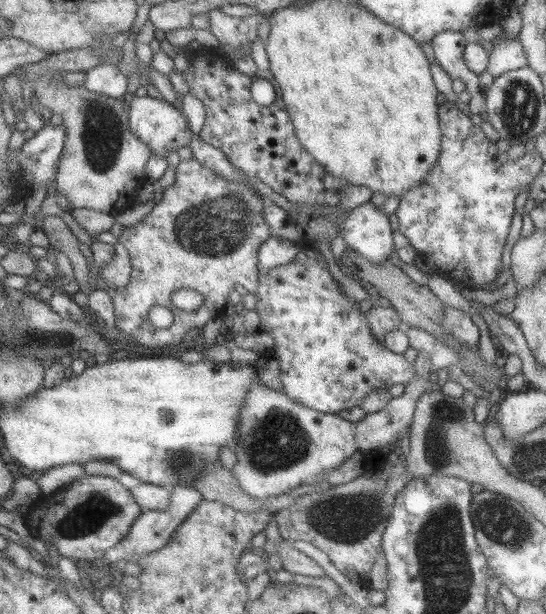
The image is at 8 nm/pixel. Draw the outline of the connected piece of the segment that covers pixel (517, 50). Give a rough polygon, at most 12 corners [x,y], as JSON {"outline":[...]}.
{"outline":[[500,35],[492,41],[488,66],[495,78],[524,68],[525,52],[519,41]]}

